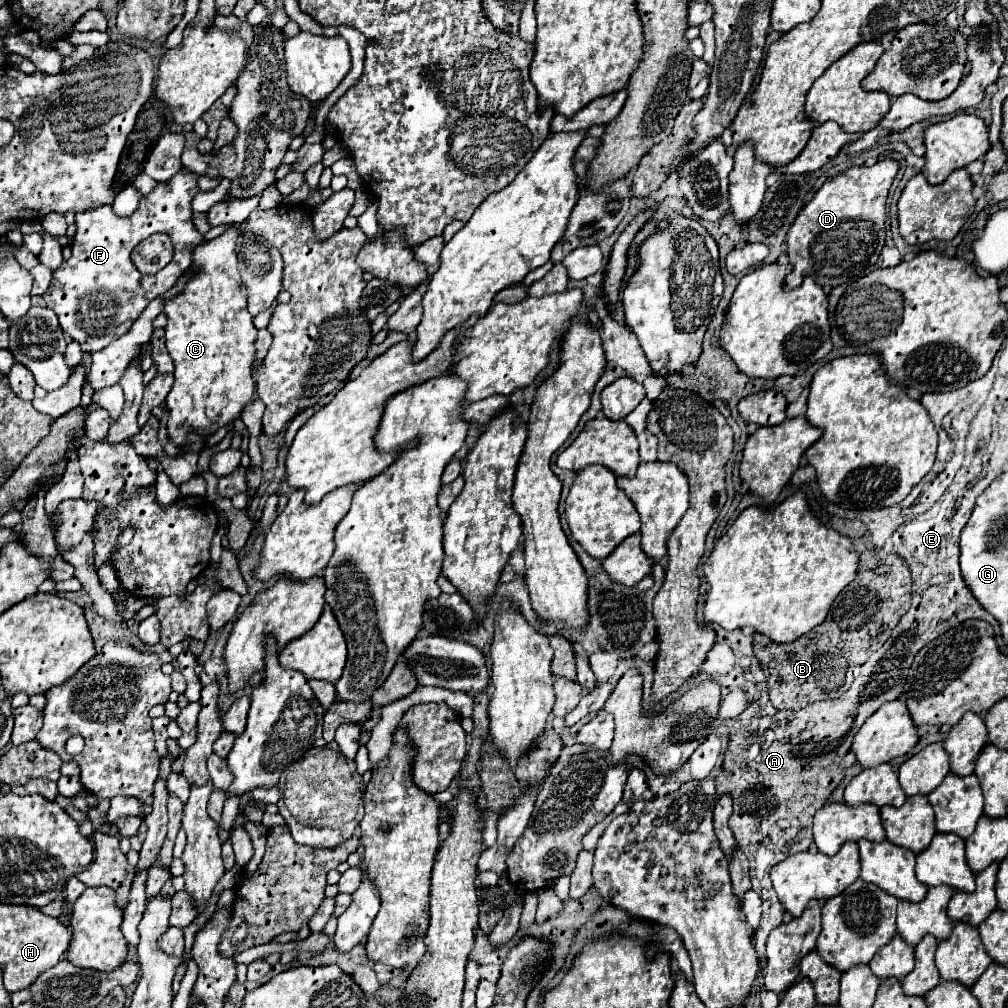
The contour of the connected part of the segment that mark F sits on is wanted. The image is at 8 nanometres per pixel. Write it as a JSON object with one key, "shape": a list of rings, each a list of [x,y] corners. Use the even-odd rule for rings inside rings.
{"shape":[[[184,169],[184,171],[176,173],[176,177],[172,177],[170,181],[158,183],[152,193],[144,195],[140,199],[138,209],[130,217],[118,217],[110,205],[90,209],[84,213],[76,213],[78,233],[72,239],[72,257],[56,269],[50,289],[44,293],[44,301],[58,315],[62,331],[66,335],[70,335],[72,341],[78,341],[84,353],[96,353],[96,351],[104,349],[106,345],[110,345],[112,339],[122,337],[132,327],[136,317],[140,317],[140,313],[146,309],[146,305],[154,297],[166,293],[176,283],[180,273],[184,273],[184,269],[188,269],[188,265],[192,263],[192,249],[196,249],[196,245],[200,241],[204,241],[192,223],[190,203],[196,193],[198,193],[196,175]],[[156,231],[166,231],[172,237],[174,259],[168,267],[164,267],[166,271],[160,271],[156,275],[140,275],[140,271],[130,261],[130,253],[140,241],[146,239],[146,235],[152,235]]]}

